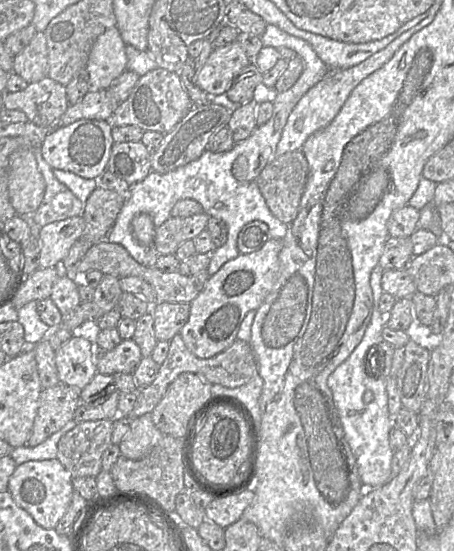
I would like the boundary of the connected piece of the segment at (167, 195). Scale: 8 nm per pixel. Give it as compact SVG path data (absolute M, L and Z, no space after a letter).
M305 51L303 54L307 59L307 66L304 65L301 76L290 89L277 92L273 100L273 115L265 124L257 126L247 139L235 144L233 149L228 152L214 153L205 150L197 160L185 166L166 174L151 172L142 182L131 185L113 227L102 241L121 245L136 262L142 265L149 248L139 244L133 237L132 219L139 213L148 214L154 227L157 228L171 217L174 205L184 199L198 202L203 207L203 213L211 218L222 220L228 227L226 243L211 253L207 269L209 276L217 273L225 263L240 255L237 238L245 225L253 221L264 222L269 228L271 239L283 239L288 225L272 215L260 193L256 180L264 167L277 157L277 144L290 113L301 97L324 78L327 70L318 62L314 51Z

